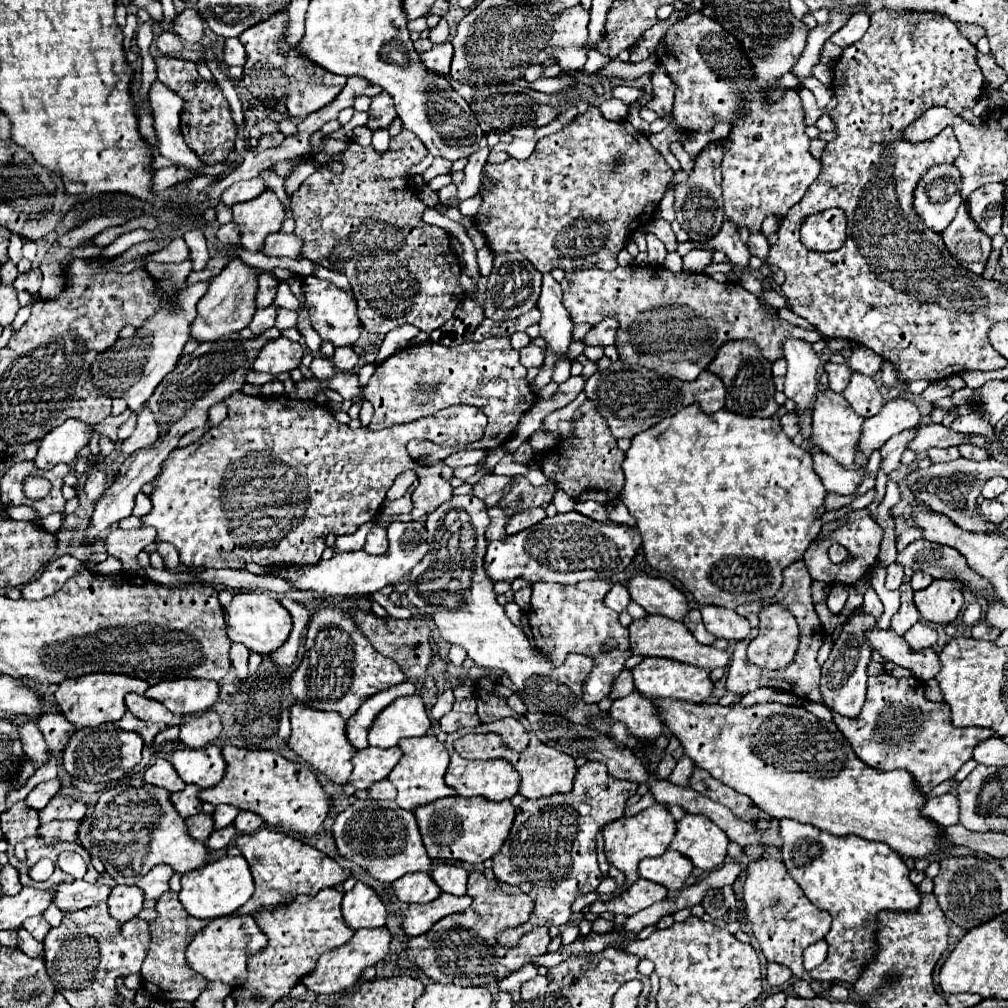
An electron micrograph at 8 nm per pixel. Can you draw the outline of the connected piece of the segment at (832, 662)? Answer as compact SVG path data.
M856 608L848 616L846 624L842 626L838 640L832 646L832 652L822 666L820 692L822 692L824 704L842 716L848 716L848 718L854 718L856 714L860 714L860 708L862 708L864 698L866 698L866 678L868 678L866 668L872 660L872 648L866 640L866 632L874 630L874 628L876 628L876 618L866 614L862 608Z

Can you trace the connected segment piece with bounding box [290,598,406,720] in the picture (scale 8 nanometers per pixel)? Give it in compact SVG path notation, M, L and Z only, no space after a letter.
M344 600L336 606L320 608L316 612L308 624L304 658L290 678L296 700L306 702L316 710L336 710L344 720L348 720L372 694L406 680L398 664L376 652L368 638L364 638L352 618L346 614L348 608L356 606L360 606L360 610L370 610L370 600Z

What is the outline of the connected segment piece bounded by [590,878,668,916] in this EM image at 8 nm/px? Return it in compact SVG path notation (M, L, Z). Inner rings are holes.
M638 878L624 894L612 898L610 902L596 900L594 904L590 904L590 912L602 914L602 912L610 910L614 914L632 916L632 914L652 906L654 902L664 900L666 896L668 896L668 890L664 890L664 886L660 886L656 882L650 882L650 880L644 880L644 878Z

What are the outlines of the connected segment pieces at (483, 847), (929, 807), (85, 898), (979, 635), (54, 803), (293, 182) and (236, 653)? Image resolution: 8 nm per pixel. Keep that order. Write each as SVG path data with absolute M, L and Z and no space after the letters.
M452 796L436 800L430 802L428 806L418 806L414 814L430 858L442 858L442 860L454 858L468 864L482 864L484 860L498 854L514 822L514 806L510 804L510 800L494 802L482 796L476 798Z
M944 794L938 798L930 798L922 808L924 816L934 820L940 826L952 826L958 822L958 798L954 794Z
M74 880L72 884L60 884L54 890L56 890L54 904L62 912L94 906L96 902L104 902L110 896L110 886L106 886L106 884L88 884L84 880Z
M978 622L976 626L972 626L972 638L976 640L996 640L1000 634L1000 630L986 626L984 622Z
M60 792L48 802L48 806L44 810L40 810L40 820L42 820L42 824L46 824L50 820L64 820L64 818L82 820L84 812L86 812L86 806L82 800Z
M302 162L300 166L296 166L294 170L290 170L290 176L286 178L286 192L292 194L298 190L298 186L314 172L314 164L312 162Z
M232 642L230 658L232 658L232 666L236 668L238 680L246 680L246 676L248 676L248 648L240 642Z

